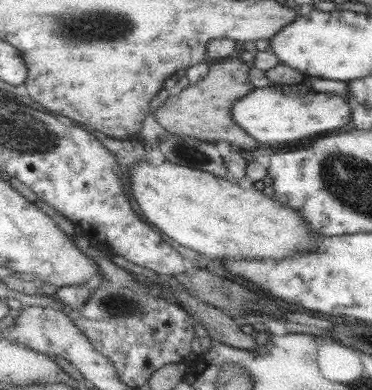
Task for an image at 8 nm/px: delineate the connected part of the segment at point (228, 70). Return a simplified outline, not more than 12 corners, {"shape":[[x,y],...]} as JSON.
{"shape":[[242,58],[212,65],[173,92],[156,118],[170,133],[261,143],[236,122],[237,99],[257,88]]}

